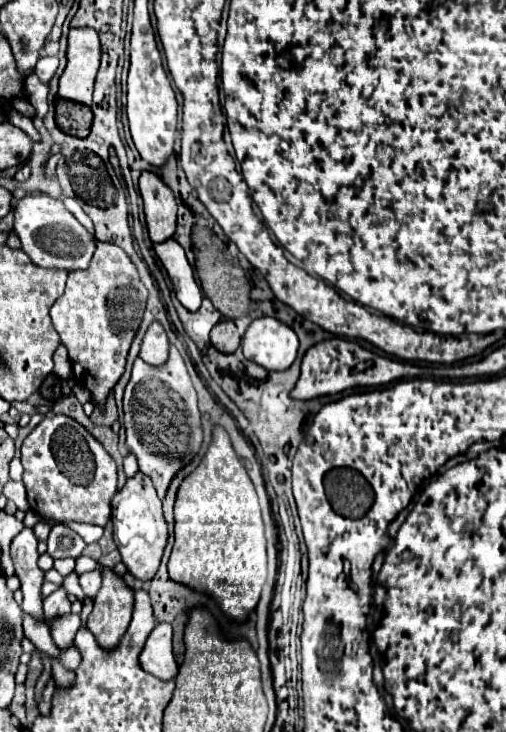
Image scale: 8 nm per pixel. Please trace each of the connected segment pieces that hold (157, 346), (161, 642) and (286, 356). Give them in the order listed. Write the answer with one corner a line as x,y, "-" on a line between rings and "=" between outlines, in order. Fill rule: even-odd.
158,321
150,323
140,345
140,357
150,365
162,365
168,359
168,337
=
168,623
154,627
140,653
140,665
146,673
162,681
172,681
178,675
178,663
172,651
172,627
=
258,317
242,337
244,357
268,371
288,369
298,353
298,337
292,327
276,317

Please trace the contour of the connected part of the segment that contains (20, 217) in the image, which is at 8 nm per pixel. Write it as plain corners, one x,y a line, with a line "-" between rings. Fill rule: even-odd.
24,195
14,207
14,233
20,237
22,251
38,265
52,269
86,269
94,253
92,235
76,221
62,201
48,195

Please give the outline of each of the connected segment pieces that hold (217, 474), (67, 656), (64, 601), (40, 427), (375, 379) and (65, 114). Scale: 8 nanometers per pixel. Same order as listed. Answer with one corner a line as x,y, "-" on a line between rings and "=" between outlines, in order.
222,425
214,427
212,443
200,465
182,479
174,519
176,541
168,561
170,577
210,593
228,617
244,621
256,607
266,581
266,537
256,489
=
72,643
66,649
60,649
60,655
56,657
58,663
62,663
66,669
78,669
78,665
82,663
82,655
78,651
78,647
=
60,587
44,599
44,615
50,619
56,615
64,615
64,613
70,613
70,599
68,599
66,589
=
46,415
22,443
24,485
28,503
40,517
56,523
76,521
104,527
116,489
116,463
100,441
68,415
=
326,339
310,347
302,359
302,373
300,379
290,393
296,399
314,399
322,395
334,395
344,389
352,387
376,387
376,385
386,385
390,381
400,379
400,361
376,355
364,347
360,347
354,341
348,339
=
56,99
56,123
68,135
86,137
92,125
92,111
88,105
68,99

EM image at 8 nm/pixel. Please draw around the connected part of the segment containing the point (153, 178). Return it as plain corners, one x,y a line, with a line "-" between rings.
152,171
140,175
140,195
144,201
144,215
148,235
160,243
174,235
176,229
176,199
172,189

